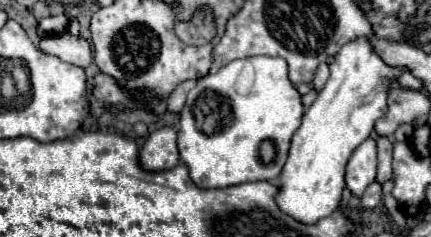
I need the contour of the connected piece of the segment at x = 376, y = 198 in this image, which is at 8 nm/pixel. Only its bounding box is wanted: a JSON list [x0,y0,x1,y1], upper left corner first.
[361,181,383,207]

